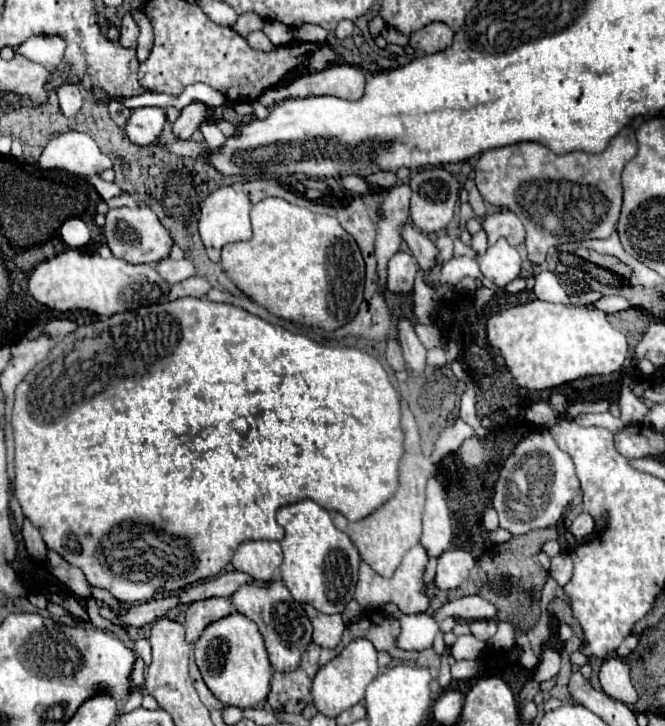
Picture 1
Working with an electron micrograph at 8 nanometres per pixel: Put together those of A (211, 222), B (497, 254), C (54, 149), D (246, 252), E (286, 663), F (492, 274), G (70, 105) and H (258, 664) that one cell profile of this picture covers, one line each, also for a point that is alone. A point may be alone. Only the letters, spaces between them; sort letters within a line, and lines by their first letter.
A
B F
C
D
E
G
H

